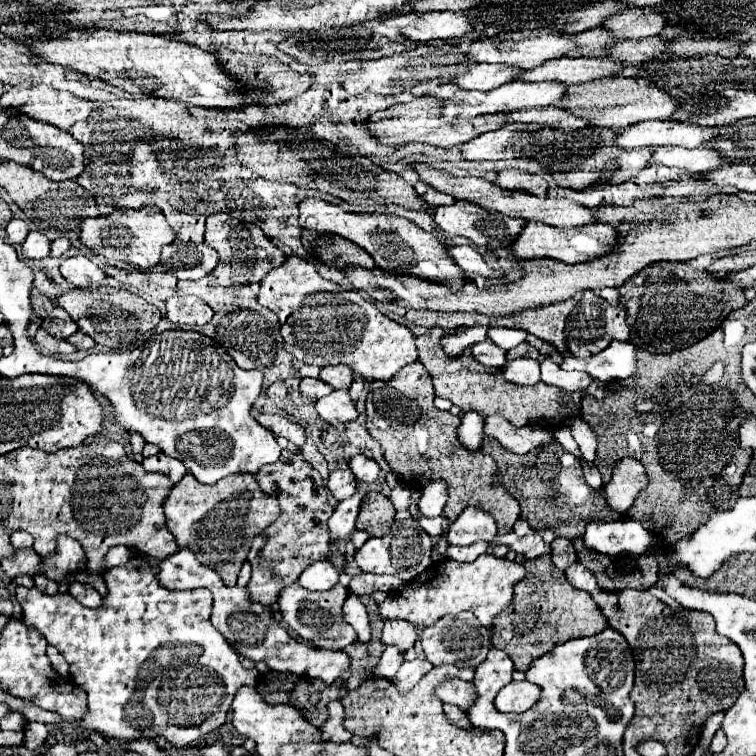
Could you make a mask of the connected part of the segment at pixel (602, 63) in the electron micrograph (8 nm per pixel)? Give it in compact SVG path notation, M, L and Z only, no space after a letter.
M559 57L545 61L537 65L535 69L527 69L517 75L517 81L559 81L559 83L585 83L591 79L599 77L609 77L609 75L619 75L621 65L611 59L569 59L569 57Z

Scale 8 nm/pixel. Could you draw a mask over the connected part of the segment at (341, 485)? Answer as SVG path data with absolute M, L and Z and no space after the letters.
M339 469L339 471L333 471L329 475L327 489L333 493L333 497L337 501L343 501L343 499L349 499L355 493L357 479L355 479L355 475L349 469L343 469L343 471Z

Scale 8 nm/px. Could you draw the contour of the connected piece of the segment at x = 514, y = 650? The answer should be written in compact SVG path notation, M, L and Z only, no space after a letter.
M549 553L535 559L523 559L523 565L527 575L515 585L511 605L503 609L491 625L493 647L503 649L517 671L525 671L533 659L547 653L553 645L585 635L597 635L609 627L607 617L595 605L593 597L567 583L565 573L553 565Z

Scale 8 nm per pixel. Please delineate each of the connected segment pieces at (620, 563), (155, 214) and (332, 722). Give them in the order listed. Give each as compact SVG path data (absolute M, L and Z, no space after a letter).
M577 537L575 551L579 563L583 563L605 591L623 591L623 589L649 589L657 581L657 563L647 555L601 555L589 551L583 543L583 537Z
M155 207L143 209L115 209L109 215L85 219L79 225L79 241L89 247L95 255L103 255L113 261L121 261L139 269L149 269L159 263L163 245L175 239L175 231L167 225L163 213Z
M331 701L327 705L329 717L327 721L319 727L322 741L347 742L353 734L343 727L343 705L339 701Z

